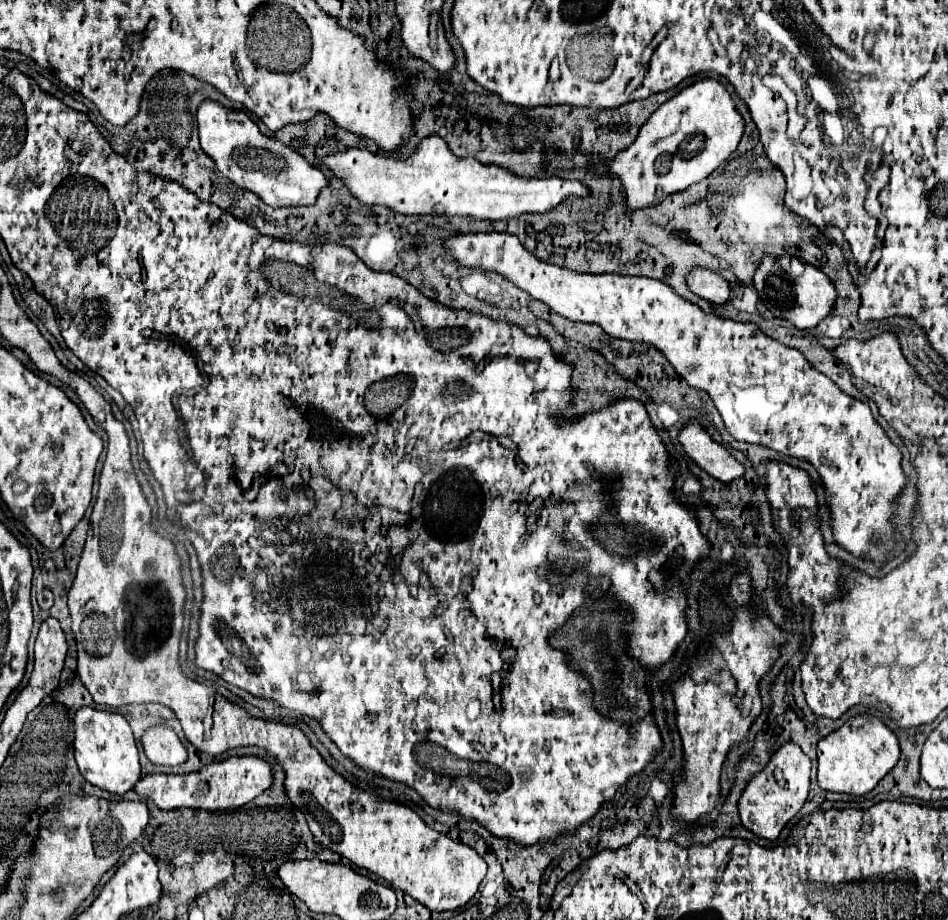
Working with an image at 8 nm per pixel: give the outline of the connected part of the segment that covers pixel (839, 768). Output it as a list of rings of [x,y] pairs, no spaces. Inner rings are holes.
[[[857,715],[817,743],[817,759],[817,781],[821,789],[865,795],[895,767],[899,759],[899,741],[881,719],[873,715]]]

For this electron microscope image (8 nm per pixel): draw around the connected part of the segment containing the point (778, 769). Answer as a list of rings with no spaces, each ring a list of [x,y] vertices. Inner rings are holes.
[[[785,743],[779,751],[775,751],[769,763],[765,765],[765,769],[753,775],[753,779],[745,785],[741,799],[737,803],[739,817],[745,829],[769,841],[777,839],[781,829],[797,815],[797,811],[803,807],[807,799],[809,773],[811,773],[811,759],[801,751],[801,747],[795,747],[795,743]],[[793,749],[795,749],[795,759],[793,759]]]

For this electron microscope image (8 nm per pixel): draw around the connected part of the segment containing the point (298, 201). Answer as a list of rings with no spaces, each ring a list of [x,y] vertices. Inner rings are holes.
[[[205,99],[197,111],[197,123],[201,149],[215,161],[217,169],[237,187],[255,193],[269,207],[313,205],[319,191],[329,183],[327,177],[297,151],[277,139],[265,137],[243,111],[233,111],[217,101]]]

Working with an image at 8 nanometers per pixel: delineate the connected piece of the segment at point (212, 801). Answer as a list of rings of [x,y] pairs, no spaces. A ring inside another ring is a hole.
[[[231,757],[221,763],[211,763],[195,773],[183,775],[147,775],[135,785],[135,793],[141,799],[151,799],[159,809],[173,811],[181,807],[219,811],[219,809],[237,809],[253,801],[267,787],[271,787],[273,777],[269,765],[259,757]]]

